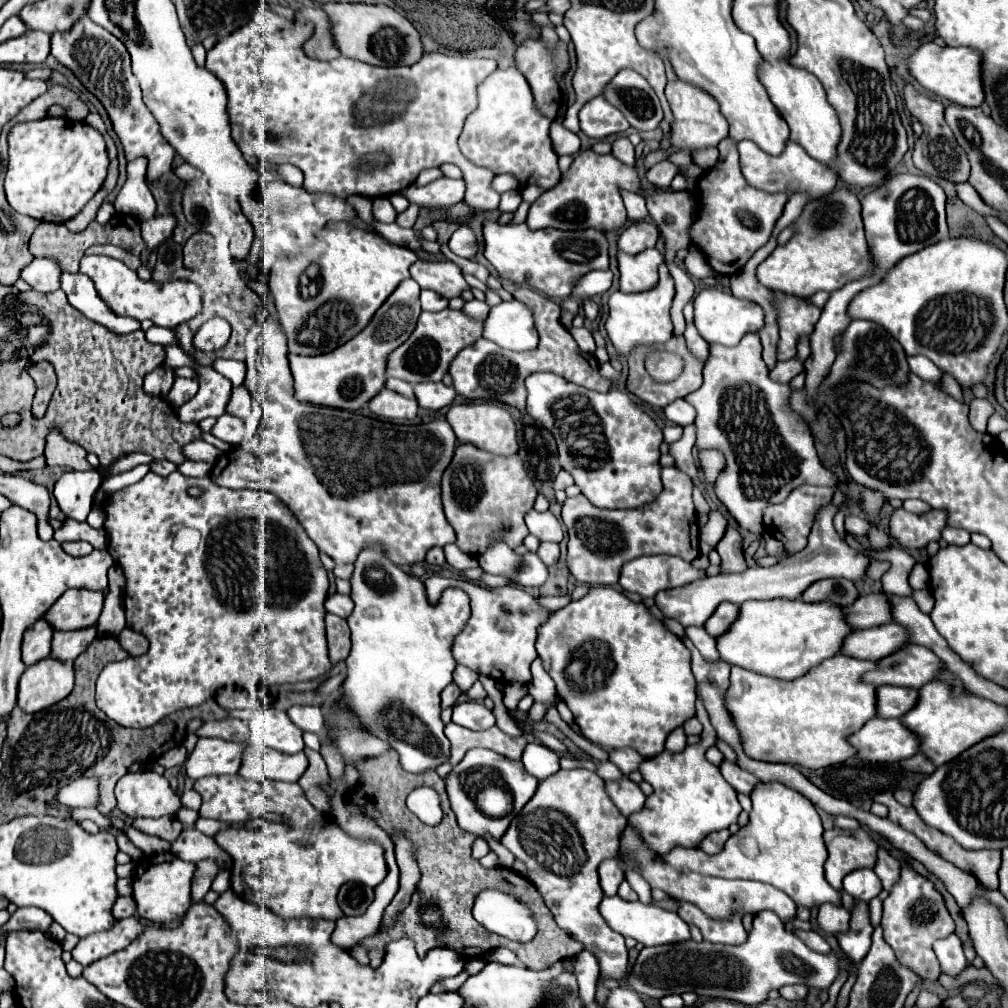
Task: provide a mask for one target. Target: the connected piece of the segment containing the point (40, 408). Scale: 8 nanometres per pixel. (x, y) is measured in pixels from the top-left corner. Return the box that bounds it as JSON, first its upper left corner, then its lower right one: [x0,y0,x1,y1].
[28,362,56,418]

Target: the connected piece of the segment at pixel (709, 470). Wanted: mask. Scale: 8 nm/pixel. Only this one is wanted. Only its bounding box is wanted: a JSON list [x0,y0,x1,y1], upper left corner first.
[700,450,724,484]

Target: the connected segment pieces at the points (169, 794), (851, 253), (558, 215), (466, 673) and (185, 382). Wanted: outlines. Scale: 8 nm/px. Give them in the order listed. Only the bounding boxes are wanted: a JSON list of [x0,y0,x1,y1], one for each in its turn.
[[116,772,180,818],[758,188,874,298],[526,150,642,232],[453,664,478,692],[166,378,198,408]]

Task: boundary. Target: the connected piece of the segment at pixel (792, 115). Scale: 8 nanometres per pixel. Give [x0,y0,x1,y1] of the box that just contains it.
[758,58,840,168]

